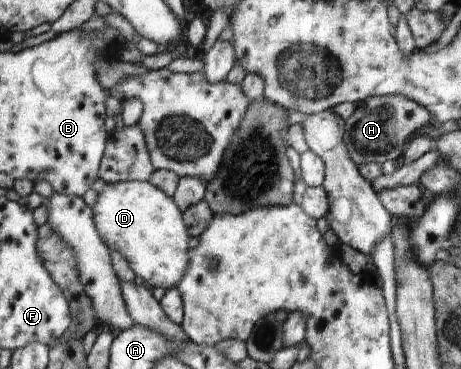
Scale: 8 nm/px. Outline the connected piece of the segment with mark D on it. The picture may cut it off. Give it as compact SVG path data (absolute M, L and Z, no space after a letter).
M148 181L106 183L97 194L96 204L92 209L93 221L101 239L110 247L110 251L116 249L122 254L132 272L142 278L144 286L151 290L159 286L168 290L180 284L189 262L192 261L192 250L188 248L190 236L184 224L183 212L176 206L173 197L166 196Z

